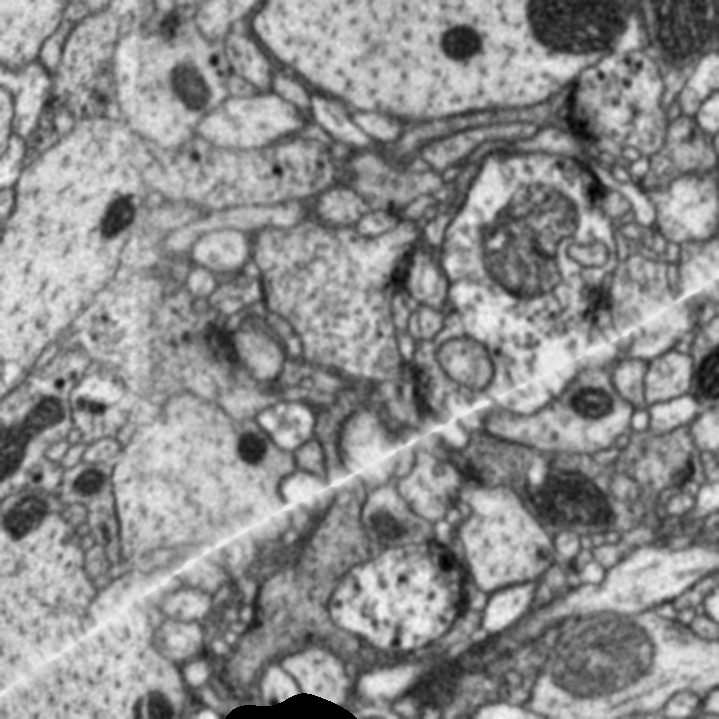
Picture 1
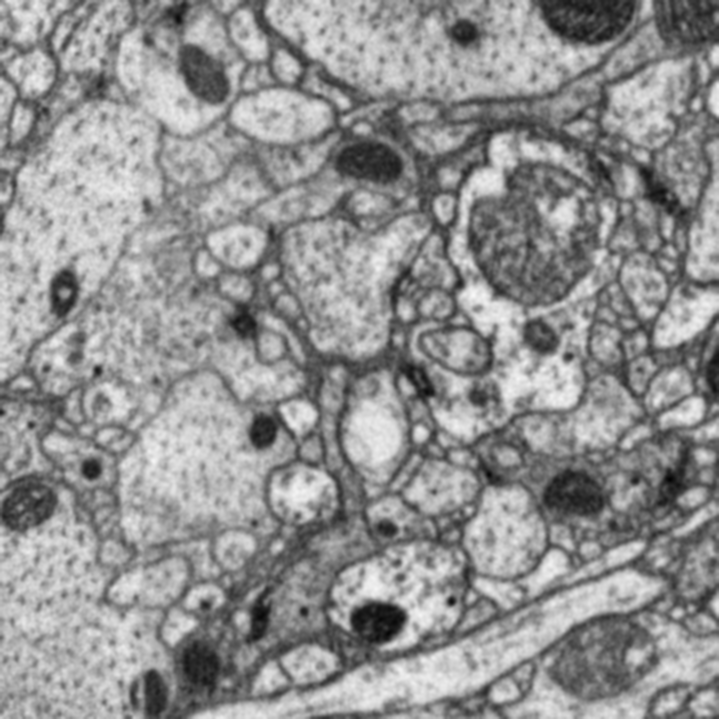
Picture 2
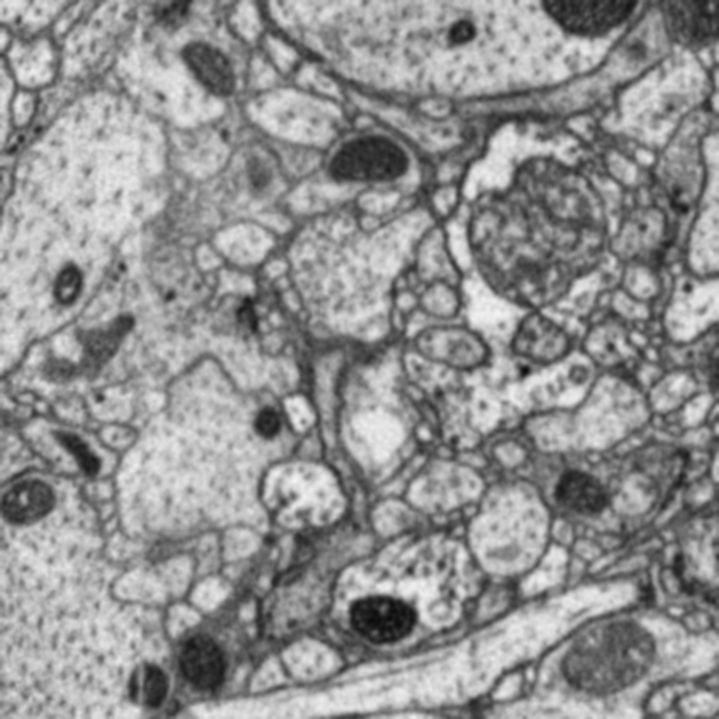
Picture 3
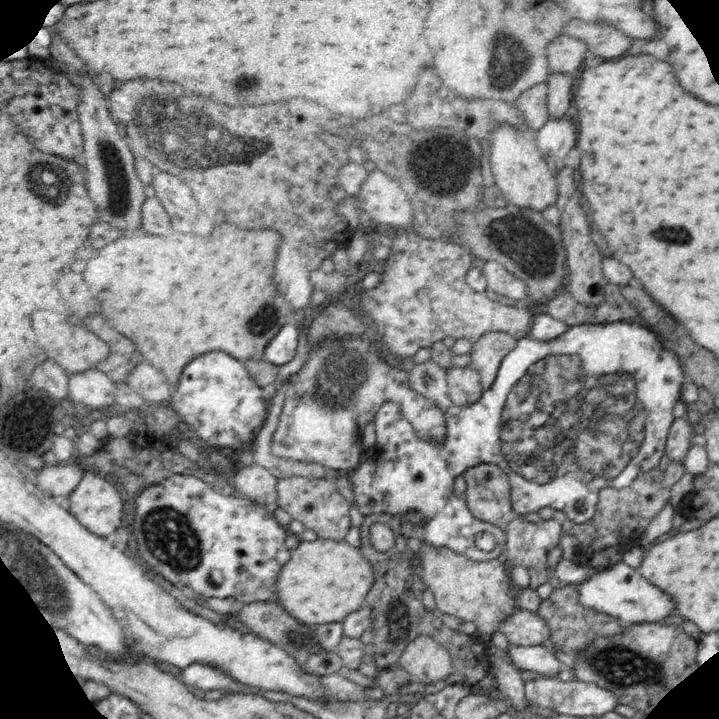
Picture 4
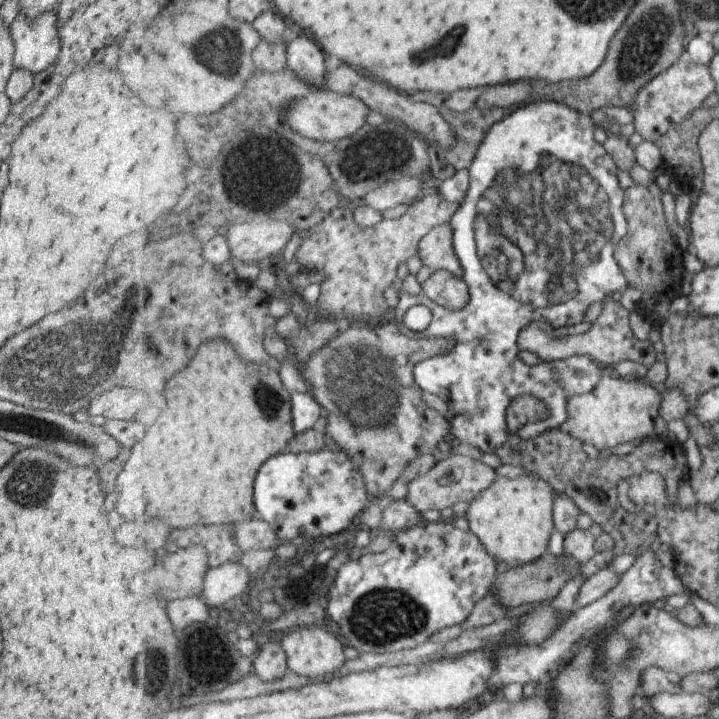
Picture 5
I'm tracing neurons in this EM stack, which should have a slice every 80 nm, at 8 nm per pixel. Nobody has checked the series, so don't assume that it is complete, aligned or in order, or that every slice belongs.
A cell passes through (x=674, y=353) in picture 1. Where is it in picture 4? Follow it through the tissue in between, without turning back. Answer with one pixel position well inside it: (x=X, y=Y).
(x=524, y=629)

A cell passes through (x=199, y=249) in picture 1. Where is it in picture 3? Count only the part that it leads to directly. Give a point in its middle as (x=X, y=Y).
(x=246, y=245)

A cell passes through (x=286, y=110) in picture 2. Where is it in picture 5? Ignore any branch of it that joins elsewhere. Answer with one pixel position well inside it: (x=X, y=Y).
(x=329, y=117)

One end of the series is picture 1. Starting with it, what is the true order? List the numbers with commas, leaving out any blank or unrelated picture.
1, 2, 3, 4, 5

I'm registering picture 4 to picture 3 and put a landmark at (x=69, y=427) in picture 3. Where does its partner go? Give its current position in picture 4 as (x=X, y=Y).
(x=127, y=173)

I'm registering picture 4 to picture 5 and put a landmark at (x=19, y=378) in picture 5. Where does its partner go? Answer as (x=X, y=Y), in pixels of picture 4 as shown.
(x=135, y=103)

